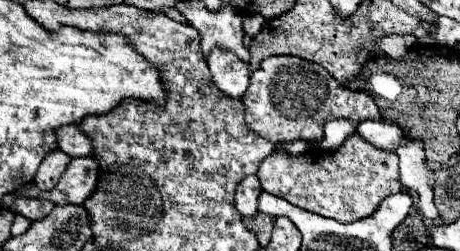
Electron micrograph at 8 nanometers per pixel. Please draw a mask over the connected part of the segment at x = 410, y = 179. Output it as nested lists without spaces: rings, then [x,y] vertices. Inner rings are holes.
[[[404,138],[400,148],[396,150],[400,158],[400,178],[406,188],[414,188],[418,192],[418,204],[426,218],[434,220],[439,213],[432,200],[432,186],[428,182],[428,164],[424,156],[424,148],[420,140]]]

